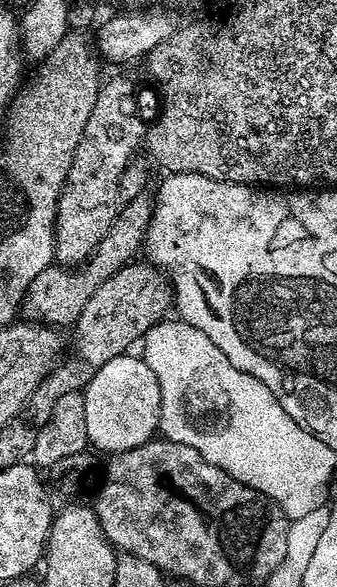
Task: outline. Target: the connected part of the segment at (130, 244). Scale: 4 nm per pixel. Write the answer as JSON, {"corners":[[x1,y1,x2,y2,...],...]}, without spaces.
{"corners":[[143,193,132,197,129,205,119,210,118,218,114,220,112,229,108,229,104,241,100,241,97,251,77,269,51,265,44,269,44,273,39,273,32,280,32,285,28,285,28,293,24,293,22,298,21,318,28,323,40,323,43,327,73,328,80,313,84,313,84,305,88,305,88,297,92,297,92,293,96,293,96,289,100,289,100,285,104,285,112,273,131,262,137,256,134,255,137,251,139,254,143,250,146,230,154,215,154,199,148,196]]}

